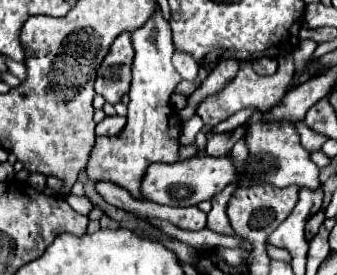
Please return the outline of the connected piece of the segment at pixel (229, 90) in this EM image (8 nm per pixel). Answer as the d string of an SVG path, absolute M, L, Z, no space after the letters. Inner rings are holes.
M285 54L285 58L279 64L279 70L275 74L271 74L271 76L259 76L259 74L253 72L251 62L241 62L241 70L239 70L237 78L229 86L225 86L225 90L221 90L221 92L209 96L205 102L201 102L201 106L197 106L197 114L203 118L205 126L209 126L209 128L217 126L219 122L227 120L235 112L245 110L245 108L261 110L261 112L267 114L277 104L281 104L281 100L287 94L287 86L293 80L293 76L295 76L295 68L293 68L293 56L291 54Z

